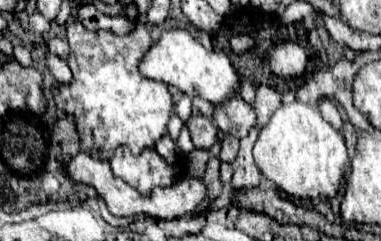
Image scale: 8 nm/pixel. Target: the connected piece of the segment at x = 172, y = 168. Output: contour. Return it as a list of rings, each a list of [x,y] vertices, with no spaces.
[[[117,148],[111,158],[111,168],[115,176],[123,178],[129,186],[137,188],[143,196],[149,196],[153,188],[177,182],[177,164],[167,164],[155,148],[145,148],[137,158],[125,148]]]

